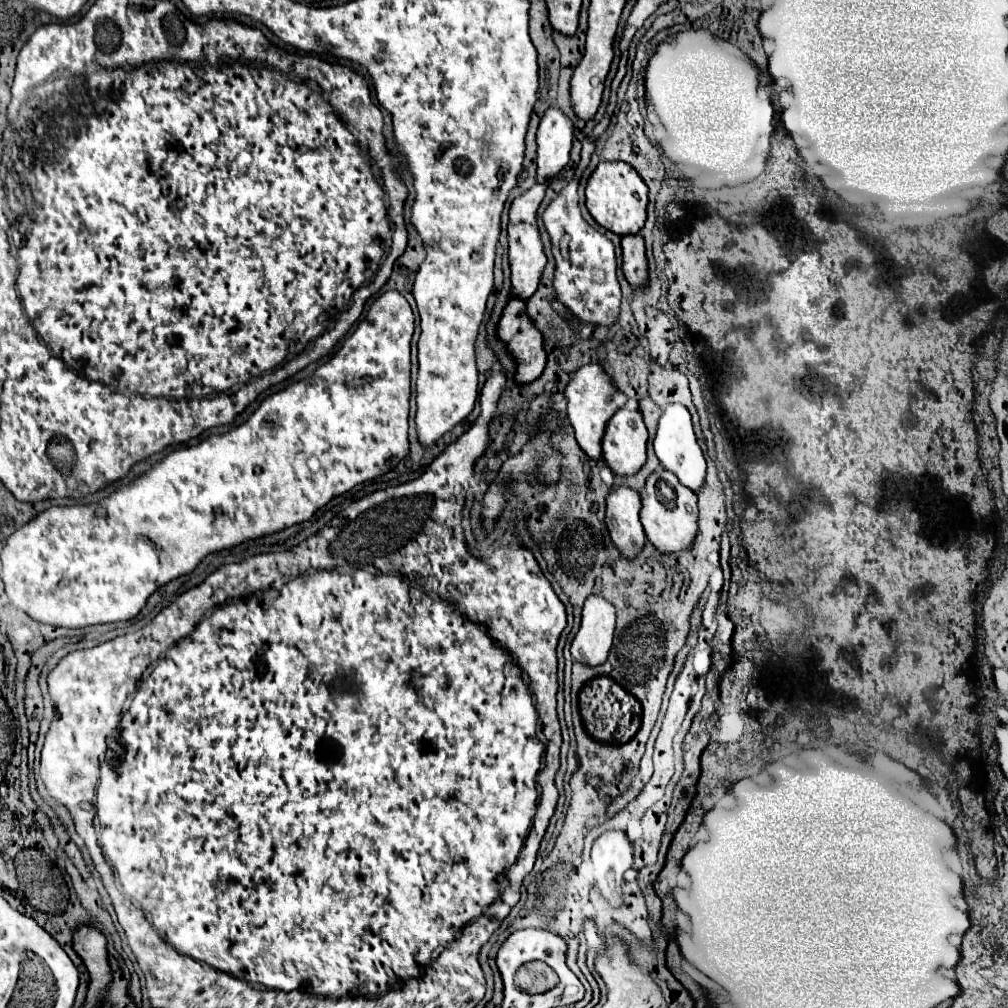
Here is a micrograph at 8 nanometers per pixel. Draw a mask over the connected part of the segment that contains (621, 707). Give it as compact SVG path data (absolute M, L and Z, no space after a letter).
M597 676L581 688L579 710L581 710L581 720L583 720L585 730L595 740L611 742L611 744L623 744L623 742L631 740L641 726L641 714L643 714L639 700L631 692L621 688L609 676Z

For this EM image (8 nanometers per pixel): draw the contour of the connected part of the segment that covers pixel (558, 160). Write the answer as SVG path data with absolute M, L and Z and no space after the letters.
M549 106L537 132L537 180L551 180L567 162L573 140L573 122L561 108Z

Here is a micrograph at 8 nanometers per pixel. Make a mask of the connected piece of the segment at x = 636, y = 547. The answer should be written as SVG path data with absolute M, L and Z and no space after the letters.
M629 486L613 488L607 496L607 528L613 544L625 558L633 558L645 544L645 532L639 518L641 498Z

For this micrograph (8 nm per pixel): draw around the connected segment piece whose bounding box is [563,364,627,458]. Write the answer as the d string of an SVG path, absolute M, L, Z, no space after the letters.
M587 364L587 366L581 366L569 380L569 384L565 386L565 400L567 400L567 418L571 422L571 426L575 428L575 438L579 442L579 446L583 448L583 452L591 458L601 458L601 436L605 432L605 424L609 422L609 418L627 402L627 396L625 392L621 392L615 384L613 384L613 378L607 376L607 370L601 366L601 364Z

